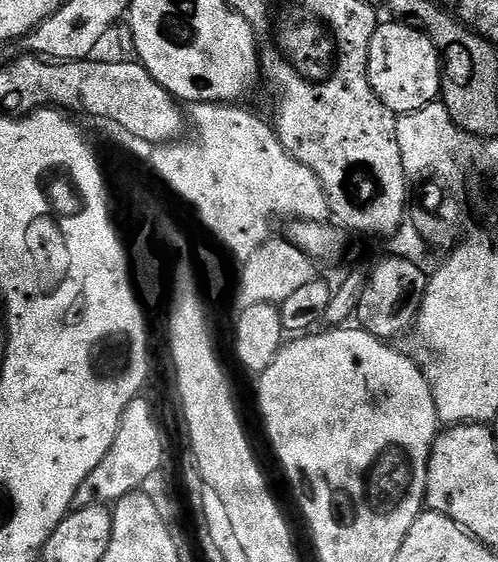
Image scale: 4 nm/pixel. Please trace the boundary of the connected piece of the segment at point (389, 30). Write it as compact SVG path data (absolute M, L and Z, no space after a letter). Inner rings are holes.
M393 23L379 24L370 37L368 59L366 60L366 77L370 81L372 91L384 107L388 107L395 115L420 111L426 105L435 104L439 100L442 88L442 62L436 47L420 29L413 29L407 25Z

